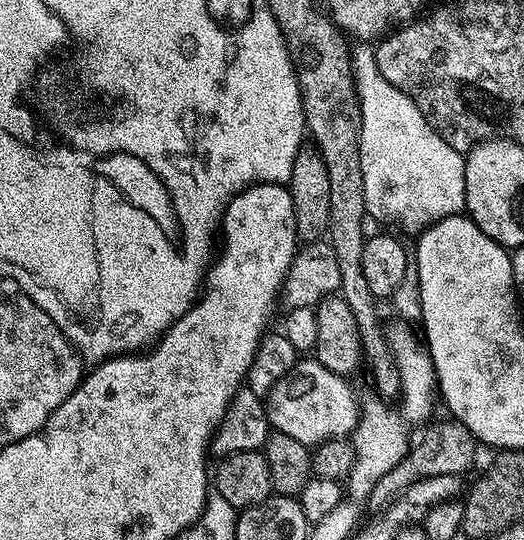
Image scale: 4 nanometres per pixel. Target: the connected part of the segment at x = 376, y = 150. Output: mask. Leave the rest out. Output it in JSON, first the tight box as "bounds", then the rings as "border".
{"bounds":[353,47,465,233],"border":[[[366,47],[360,49],[353,58],[353,73],[360,103],[359,162],[362,164],[365,214],[369,218],[396,221],[414,233],[443,218],[459,216],[465,210],[465,156],[450,147],[430,127],[429,121],[408,95],[382,78],[375,52]]]}

